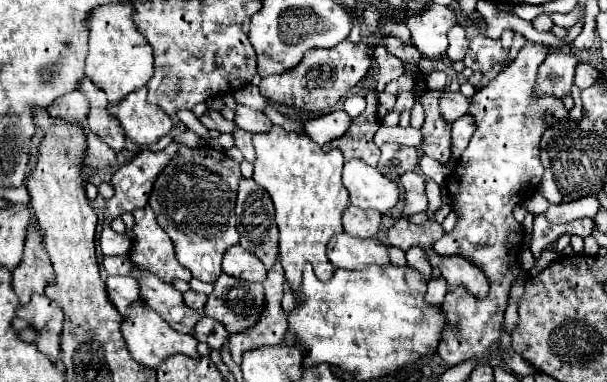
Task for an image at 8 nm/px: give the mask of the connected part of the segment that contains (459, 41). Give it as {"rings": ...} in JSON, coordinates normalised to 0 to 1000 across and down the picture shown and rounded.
{"rings":[[[753,58],[743,79],[740,79],[740,126],[736,126],[736,147],[740,157],[759,157],[763,141],[769,136],[769,89],[766,89],[766,73]]]}

